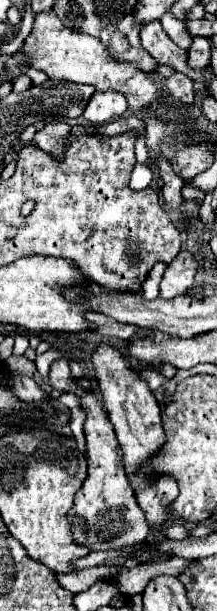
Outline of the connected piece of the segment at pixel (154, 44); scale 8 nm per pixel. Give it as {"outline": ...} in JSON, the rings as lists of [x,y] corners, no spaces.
{"outline":[[[152,20],[152,24],[144,24],[144,28],[140,30],[140,40],[144,50],[150,52],[150,56],[158,62],[158,64],[168,64],[178,72],[188,74],[192,80],[200,78],[198,70],[190,70],[186,66],[186,50],[178,48],[162,30],[158,20]]]}

